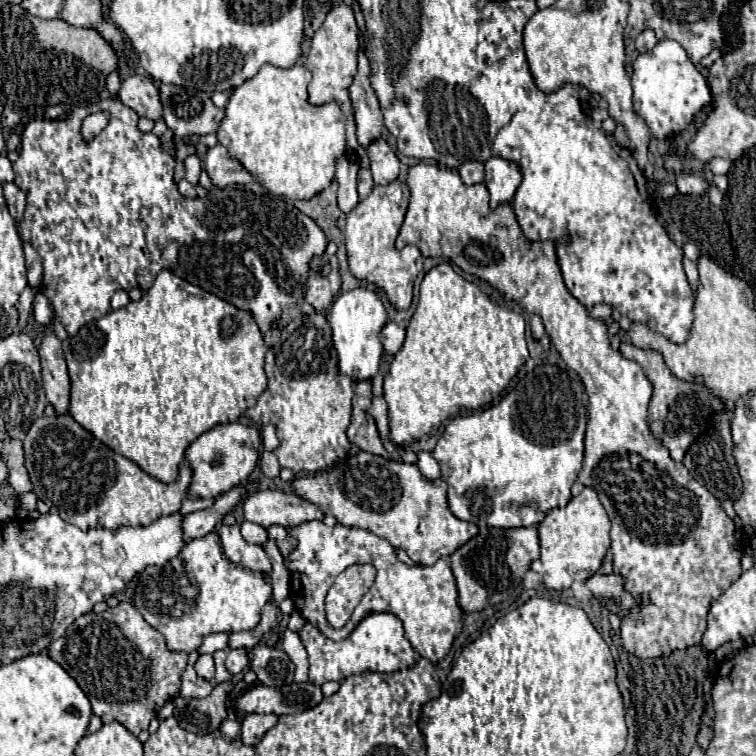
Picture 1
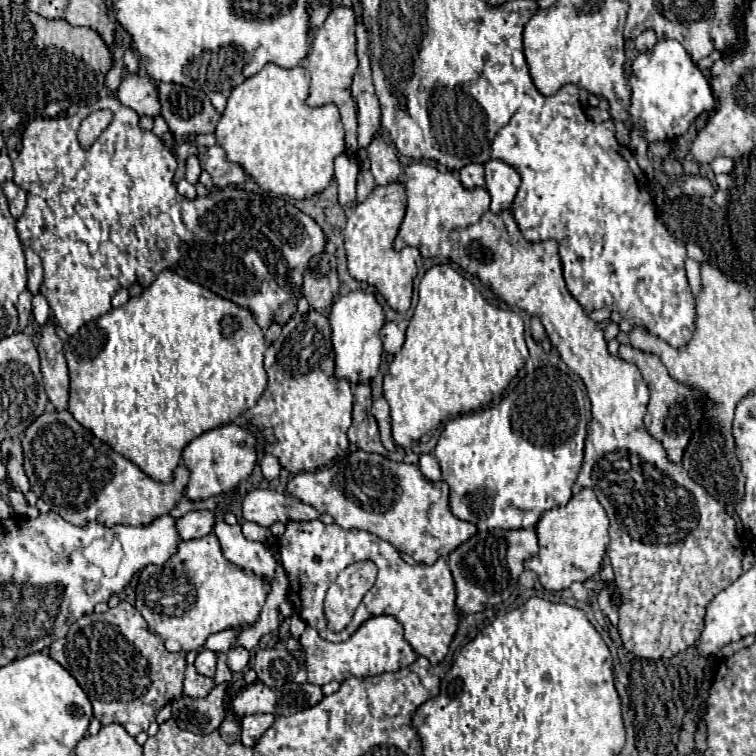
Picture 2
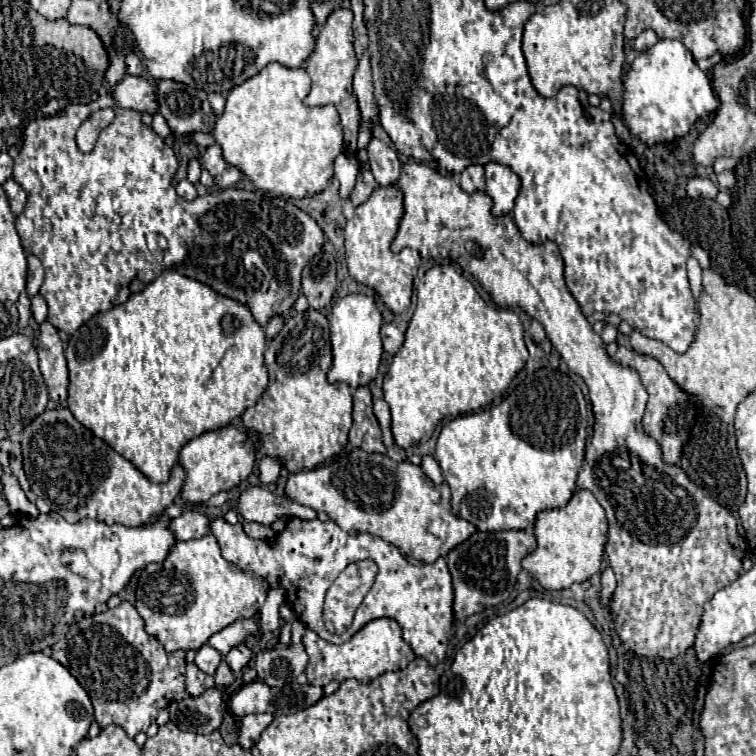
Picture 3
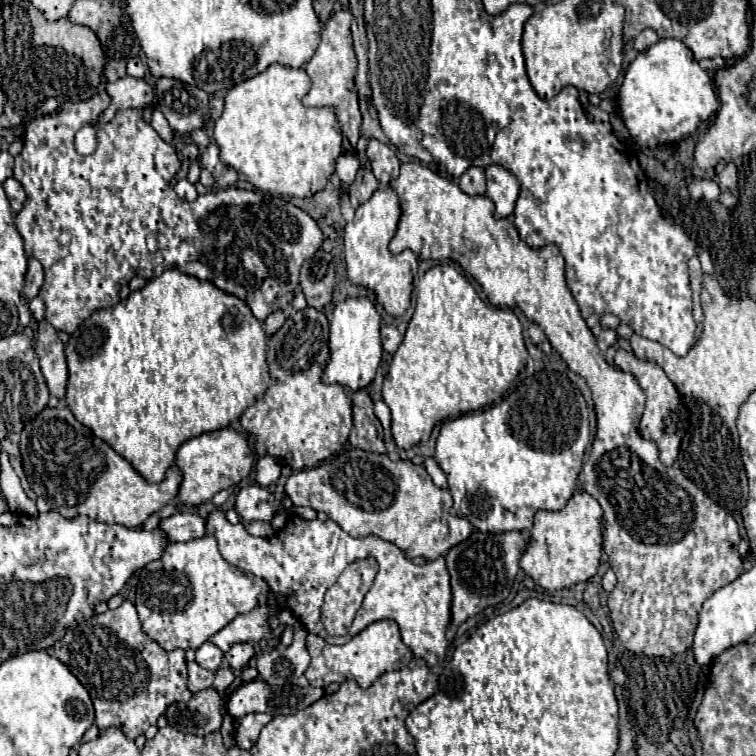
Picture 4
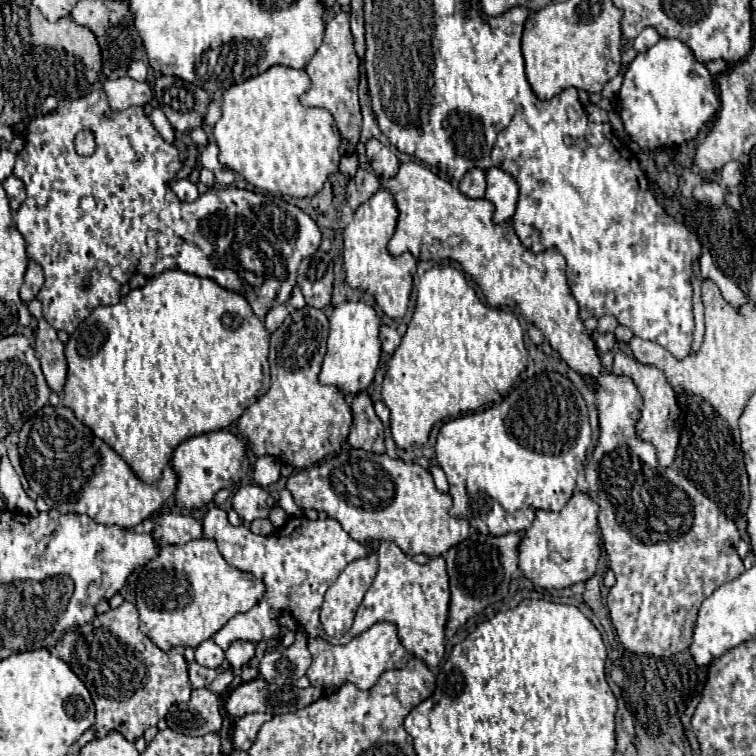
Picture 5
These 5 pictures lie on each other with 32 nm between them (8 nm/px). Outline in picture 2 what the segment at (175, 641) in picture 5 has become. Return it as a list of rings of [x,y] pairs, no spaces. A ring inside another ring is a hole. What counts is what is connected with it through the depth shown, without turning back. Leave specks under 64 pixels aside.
[[[208,534],[198,540],[186,540],[180,544],[180,550],[158,570],[158,566],[146,566],[140,572],[136,586],[136,610],[144,616],[152,632],[158,632],[168,648],[168,652],[192,652],[200,650],[204,640],[228,628],[248,628],[254,626],[260,618],[260,610],[270,594],[270,582],[264,576],[242,570],[230,560],[224,558],[216,534]]]

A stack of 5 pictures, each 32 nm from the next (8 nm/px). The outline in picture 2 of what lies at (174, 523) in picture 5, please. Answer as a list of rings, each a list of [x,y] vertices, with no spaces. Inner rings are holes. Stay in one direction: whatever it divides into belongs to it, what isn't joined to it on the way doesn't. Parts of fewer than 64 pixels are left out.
[[[200,510],[200,512],[188,512],[186,516],[178,518],[178,532],[182,540],[194,540],[210,534],[216,524],[216,512],[214,510]]]

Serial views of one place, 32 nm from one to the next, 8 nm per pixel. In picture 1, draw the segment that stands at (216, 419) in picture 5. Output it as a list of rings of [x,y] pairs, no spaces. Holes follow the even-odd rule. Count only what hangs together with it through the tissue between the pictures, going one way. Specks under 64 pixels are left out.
[[[164,270],[160,276],[156,276],[154,284],[138,302],[130,302],[128,306],[120,310],[110,310],[98,320],[92,320],[80,328],[76,336],[72,336],[68,350],[64,352],[64,358],[68,362],[68,374],[70,374],[70,384],[72,384],[72,394],[70,394],[70,416],[86,428],[96,440],[112,448],[116,454],[122,454],[124,458],[136,462],[146,474],[160,482],[176,482],[178,480],[178,468],[184,460],[184,454],[188,446],[206,430],[214,428],[216,424],[226,424],[238,420],[250,406],[256,404],[258,396],[266,390],[266,372],[264,372],[264,354],[266,354],[266,344],[262,340],[262,332],[258,330],[258,324],[254,322],[250,312],[238,310],[236,306],[220,300],[218,296],[212,296],[210,292],[204,292],[198,286],[188,284],[186,280],[180,280],[172,272]]]

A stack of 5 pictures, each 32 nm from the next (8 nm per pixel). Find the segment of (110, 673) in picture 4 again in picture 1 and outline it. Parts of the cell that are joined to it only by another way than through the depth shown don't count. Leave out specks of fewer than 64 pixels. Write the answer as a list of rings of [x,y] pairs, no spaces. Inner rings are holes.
[[[120,602],[116,608],[108,608],[102,614],[88,612],[80,616],[62,638],[54,640],[48,646],[48,656],[78,682],[82,692],[92,702],[94,714],[100,716],[104,724],[120,720],[120,724],[124,724],[136,736],[140,734],[140,730],[148,730],[152,716],[158,714],[166,700],[172,700],[178,694],[180,676],[188,664],[188,654],[168,650],[164,636],[154,630],[128,602]]]

